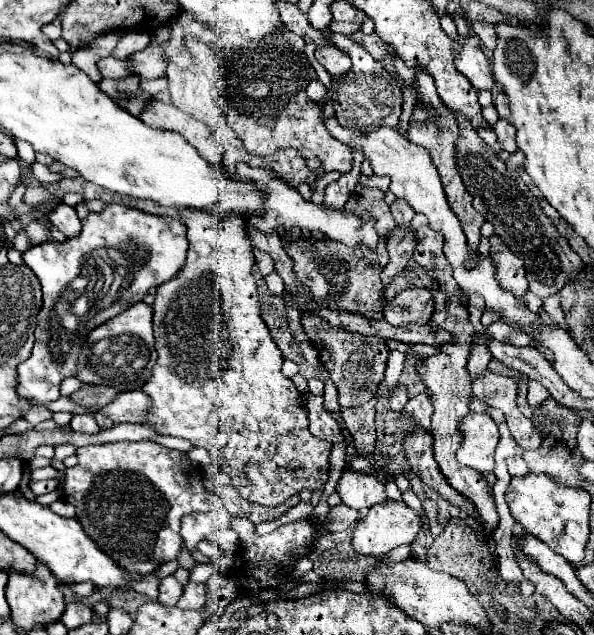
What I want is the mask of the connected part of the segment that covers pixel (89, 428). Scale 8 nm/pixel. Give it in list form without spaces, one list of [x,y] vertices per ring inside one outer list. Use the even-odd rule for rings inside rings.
[[[91,414],[73,416],[73,420],[71,420],[71,428],[73,428],[75,432],[83,432],[83,434],[95,434],[95,432],[101,430]]]

